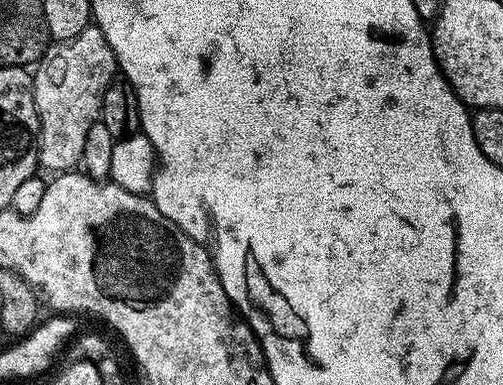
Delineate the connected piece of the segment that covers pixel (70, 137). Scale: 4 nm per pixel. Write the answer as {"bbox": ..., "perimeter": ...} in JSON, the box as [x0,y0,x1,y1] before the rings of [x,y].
{"bbox":[33,26,116,174],"perimeter":[[[88,26],[77,38],[52,43],[34,65],[33,75],[39,115],[39,168],[48,168],[51,174],[72,171],[82,161],[89,128],[100,119],[105,90],[116,79],[115,54],[103,31]]]}

